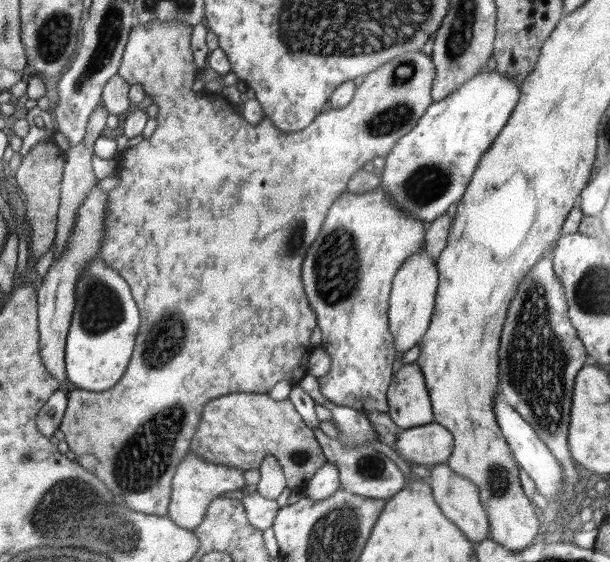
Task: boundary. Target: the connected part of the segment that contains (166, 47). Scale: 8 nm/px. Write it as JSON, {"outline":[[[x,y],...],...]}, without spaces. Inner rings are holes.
{"outline":[[[155,20],[145,24],[135,22],[131,27],[118,75],[124,78],[130,86],[140,84],[146,96],[149,96],[155,106],[158,106],[157,127],[150,138],[143,139],[137,145],[128,147],[125,153],[118,154],[116,157],[118,185],[108,192],[106,212],[104,212],[106,214],[104,237],[99,257],[127,282],[132,298],[141,310],[141,330],[139,330],[135,341],[132,357],[127,365],[127,372],[124,372],[125,376],[122,376],[121,380],[118,380],[117,384],[109,390],[96,392],[76,388],[69,392],[68,406],[65,409],[61,426],[59,426],[59,430],[65,434],[65,442],[75,453],[75,461],[91,474],[95,474],[99,480],[103,480],[105,486],[113,494],[123,496],[125,498],[123,502],[131,510],[159,516],[167,516],[168,514],[175,468],[189,452],[191,437],[197,430],[202,409],[211,400],[230,393],[268,395],[277,382],[290,381],[293,378],[293,382],[297,384],[306,376],[308,360],[313,349],[310,337],[317,326],[317,320],[315,312],[305,298],[303,284],[301,284],[301,262],[305,258],[305,252],[311,246],[311,242],[317,238],[317,234],[325,222],[325,214],[333,201],[347,191],[347,183],[353,174],[362,168],[365,162],[373,160],[376,156],[386,157],[395,143],[410,130],[413,130],[421,115],[425,114],[428,106],[434,101],[431,96],[431,87],[436,75],[431,57],[423,54],[422,50],[401,54],[391,62],[379,66],[371,74],[367,74],[363,83],[356,87],[354,97],[347,106],[332,109],[331,112],[319,113],[313,122],[303,130],[283,133],[279,132],[271,119],[265,116],[255,126],[239,116],[238,112],[233,114],[233,118],[219,118],[215,112],[217,106],[213,104],[213,100],[207,98],[200,91],[194,92],[191,89],[195,73],[198,72],[193,60],[193,53],[189,48],[191,33],[192,28],[189,25],[177,21]],[[255,220],[261,222],[259,232],[255,232]],[[171,312],[173,312],[173,316],[181,316],[183,320],[180,321],[180,318],[153,320],[153,318],[163,318],[165,314],[169,316]]]}

